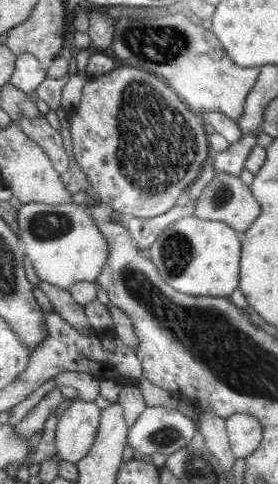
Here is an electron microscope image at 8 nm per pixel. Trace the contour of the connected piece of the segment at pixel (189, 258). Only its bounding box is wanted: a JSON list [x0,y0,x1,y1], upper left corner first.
[149,216,241,298]

